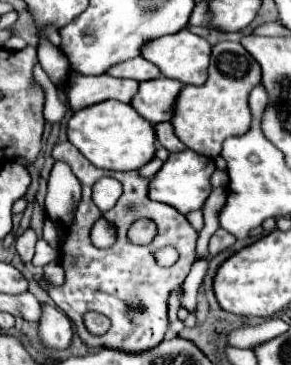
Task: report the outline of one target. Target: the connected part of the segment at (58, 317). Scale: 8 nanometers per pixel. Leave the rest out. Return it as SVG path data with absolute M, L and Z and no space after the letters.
M42 303L40 319L40 339L50 349L66 349L72 341L72 325L68 317L50 303Z

